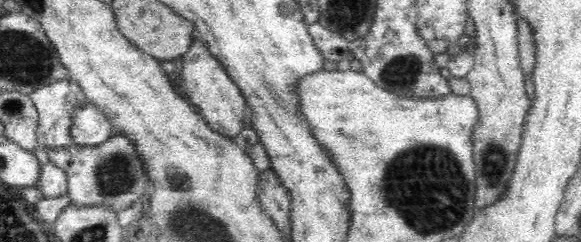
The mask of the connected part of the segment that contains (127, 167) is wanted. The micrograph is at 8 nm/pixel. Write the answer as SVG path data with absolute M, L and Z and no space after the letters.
M114 134L108 141L93 147L74 145L60 149L46 148L49 161L66 171L68 195L77 206L106 204L121 212L146 195L148 180L136 148L125 135Z

